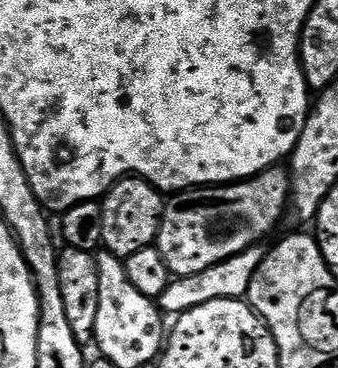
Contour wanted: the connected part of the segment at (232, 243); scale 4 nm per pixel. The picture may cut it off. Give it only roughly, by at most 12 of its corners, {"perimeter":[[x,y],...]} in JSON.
{"perimeter":[[275,166],[165,201],[156,247],[175,276],[200,274],[288,212]]}

